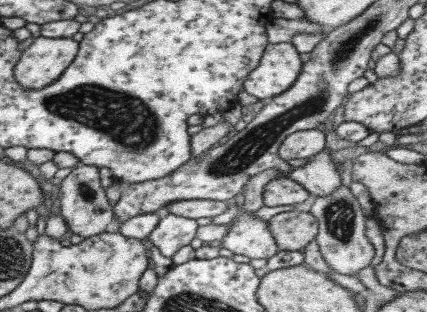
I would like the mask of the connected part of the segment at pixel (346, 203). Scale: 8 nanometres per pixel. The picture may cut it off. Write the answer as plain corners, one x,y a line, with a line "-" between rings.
339,185
330,195
318,196
309,212
317,221
317,243
323,260
331,271
340,275
356,276
357,273
369,265
373,256
372,245
364,236
364,215
356,198
350,194
346,186

